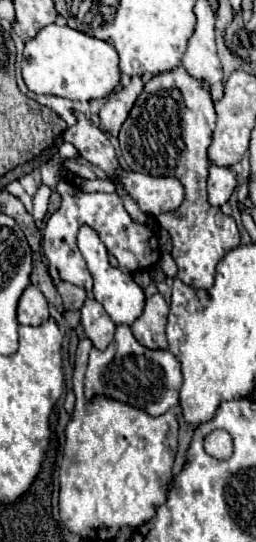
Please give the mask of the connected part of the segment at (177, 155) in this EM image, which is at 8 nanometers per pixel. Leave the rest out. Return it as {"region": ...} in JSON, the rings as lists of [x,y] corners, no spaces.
{"region":[[[180,65],[144,83],[140,97],[118,135],[120,151],[128,169],[152,177],[176,177],[184,185],[186,197],[178,211],[162,213],[156,219],[172,237],[172,257],[178,265],[178,279],[198,289],[212,287],[218,261],[240,245],[236,221],[224,215],[220,207],[212,207],[208,203],[208,147],[214,125],[216,113],[210,93]]]}

